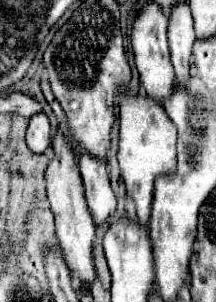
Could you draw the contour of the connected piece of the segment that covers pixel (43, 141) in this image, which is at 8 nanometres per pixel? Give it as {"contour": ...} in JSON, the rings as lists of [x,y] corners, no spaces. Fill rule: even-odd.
{"contour":[[[44,112],[34,114],[30,118],[28,132],[26,132],[26,142],[28,142],[28,148],[34,154],[44,154],[50,148],[50,142],[52,142],[50,140],[50,122],[48,122],[48,116]]]}

